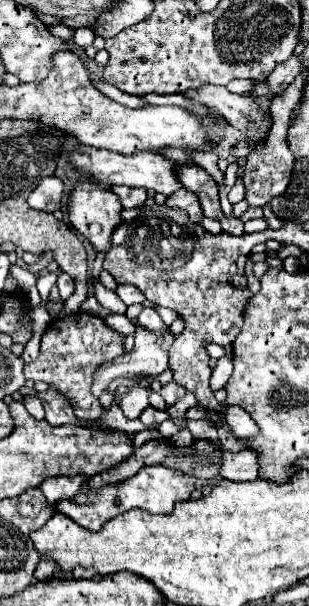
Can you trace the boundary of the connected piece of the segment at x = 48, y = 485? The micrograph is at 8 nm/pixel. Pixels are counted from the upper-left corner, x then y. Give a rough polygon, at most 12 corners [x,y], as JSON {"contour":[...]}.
{"contour":[[55,476],[43,480],[47,504],[73,498],[85,476]]}

